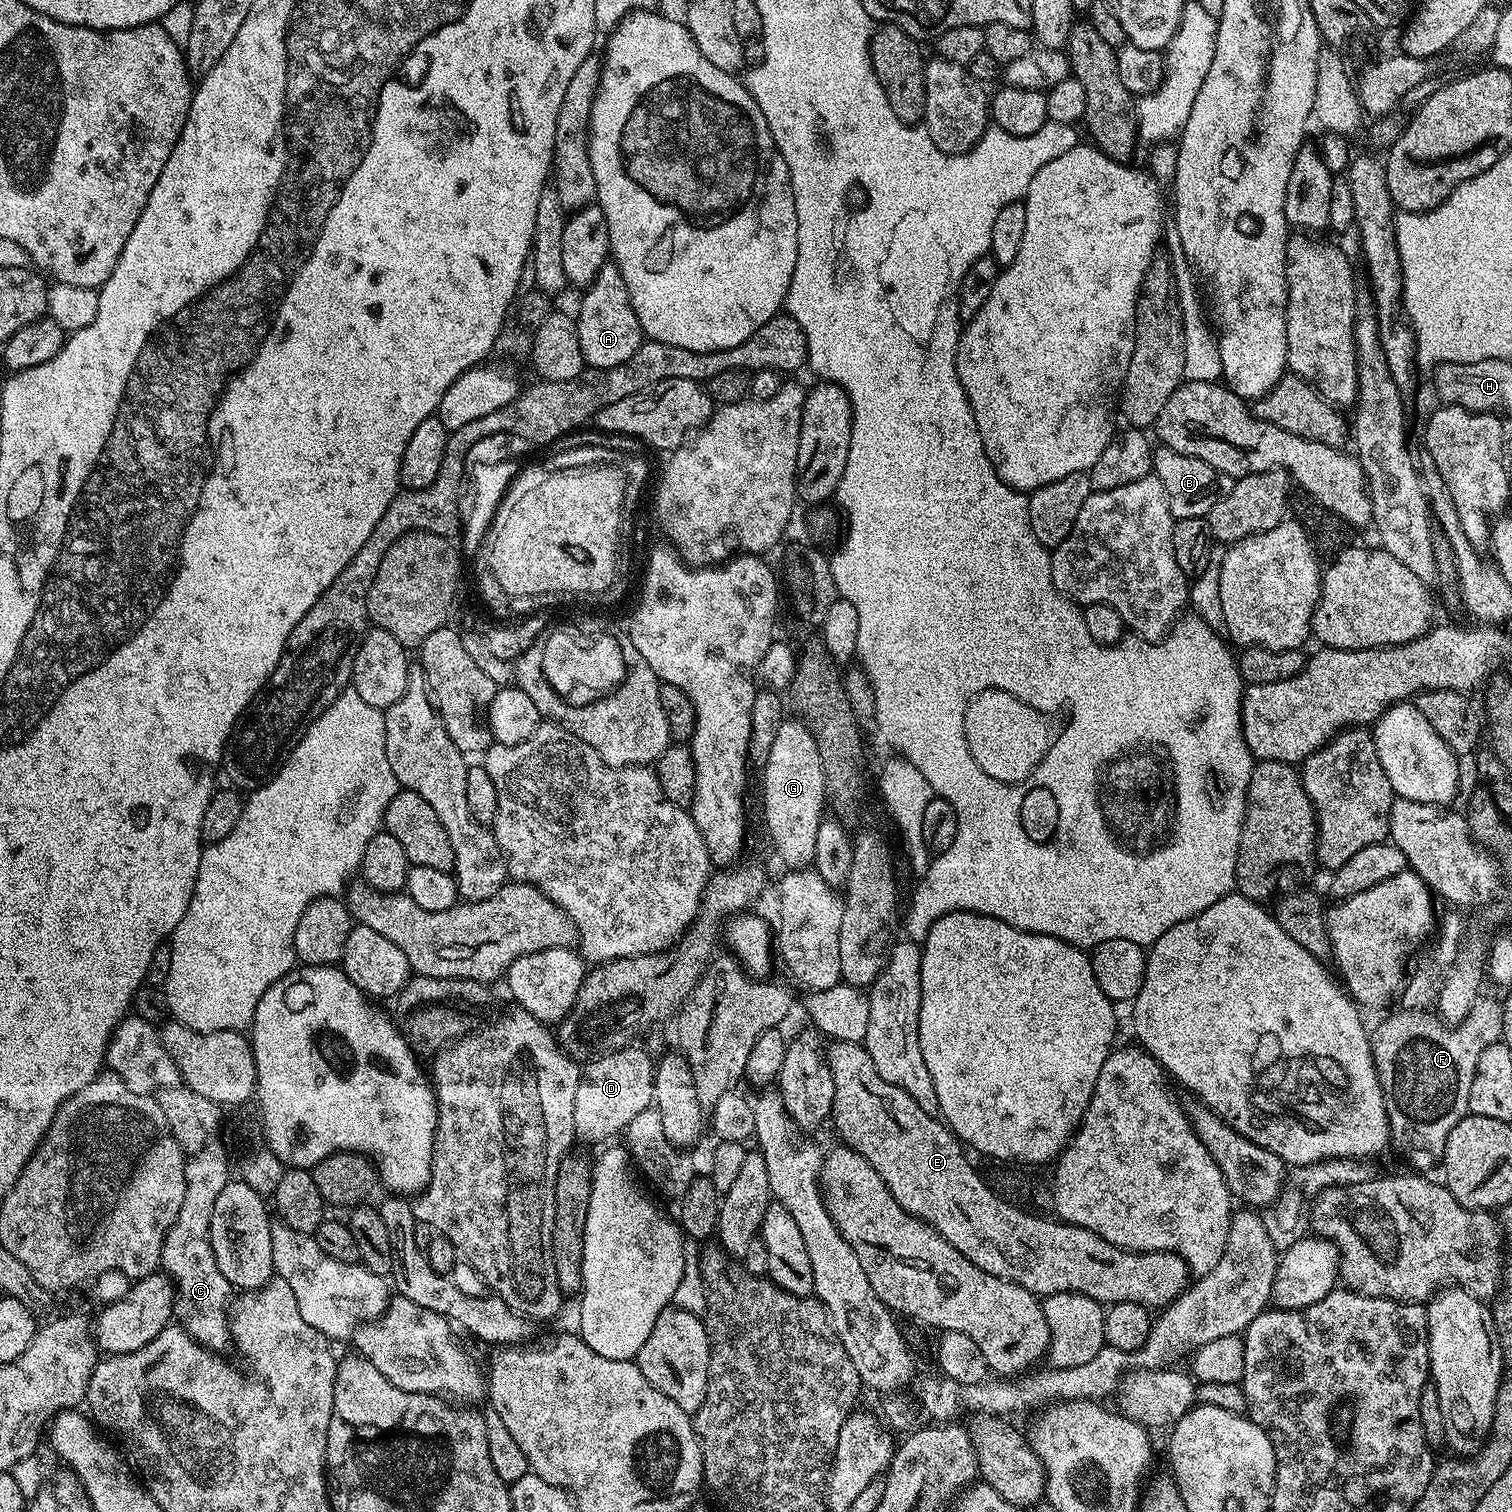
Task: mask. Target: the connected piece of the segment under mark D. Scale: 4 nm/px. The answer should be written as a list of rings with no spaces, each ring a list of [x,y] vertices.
[[[640,1046],[619,1048],[616,1052],[606,1052],[583,1065],[578,1082],[578,1094],[574,1094],[574,1130],[577,1141],[585,1140],[588,1144],[603,1145],[607,1136],[616,1136],[623,1133],[634,1122],[642,1110],[653,1107],[654,1078],[656,1070],[653,1057],[648,1057]]]

